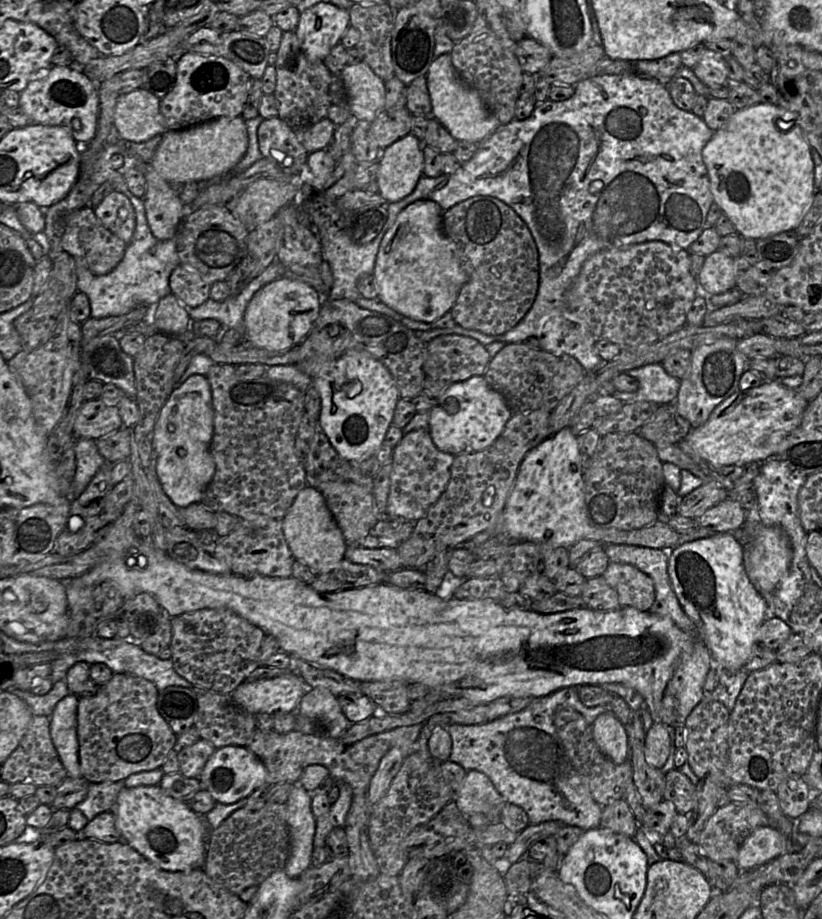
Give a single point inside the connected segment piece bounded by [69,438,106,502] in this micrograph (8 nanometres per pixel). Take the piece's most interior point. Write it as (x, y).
(89, 460)

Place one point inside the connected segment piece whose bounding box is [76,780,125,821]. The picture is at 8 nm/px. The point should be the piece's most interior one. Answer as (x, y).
(101, 797)

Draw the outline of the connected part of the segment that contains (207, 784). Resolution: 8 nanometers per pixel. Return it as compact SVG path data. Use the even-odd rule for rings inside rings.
M229 745L216 749L205 764L199 781L218 803L233 804L247 798L254 790L266 785L267 770L262 761L247 747Z

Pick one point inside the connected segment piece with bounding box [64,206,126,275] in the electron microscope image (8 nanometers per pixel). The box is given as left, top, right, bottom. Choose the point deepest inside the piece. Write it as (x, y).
(103, 250)

